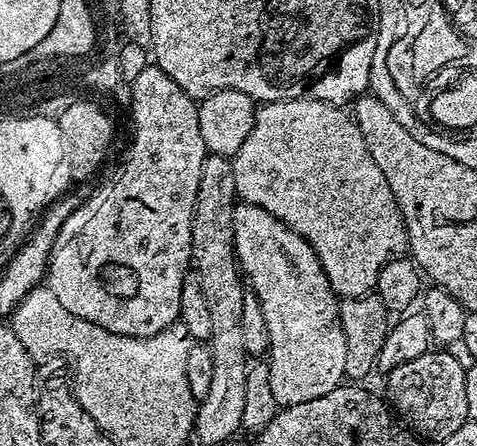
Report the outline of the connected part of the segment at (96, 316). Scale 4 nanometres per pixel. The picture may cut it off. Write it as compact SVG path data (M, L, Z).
M148 65L141 69L130 87L129 108L135 136L131 139L127 164L112 187L96 190L69 221L61 225L45 283L69 313L101 325L101 329L109 329L109 333L144 339L179 322L181 287L193 267L191 230L197 185L201 185L201 165L209 152L201 137L196 100L190 99L169 73Z

